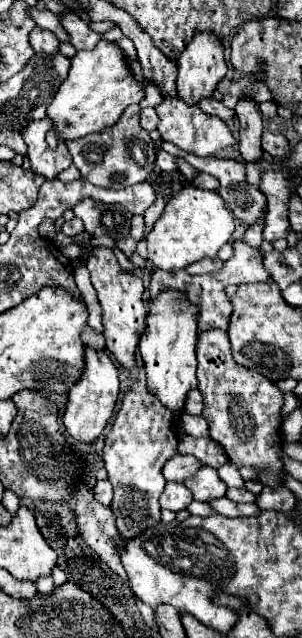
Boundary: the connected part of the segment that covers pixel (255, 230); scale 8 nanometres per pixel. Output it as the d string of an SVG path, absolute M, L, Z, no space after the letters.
M260 216L258 222L252 224L252 226L246 230L246 234L244 234L244 242L250 242L252 248L260 250L260 246L262 246L262 228L264 228L264 216Z

